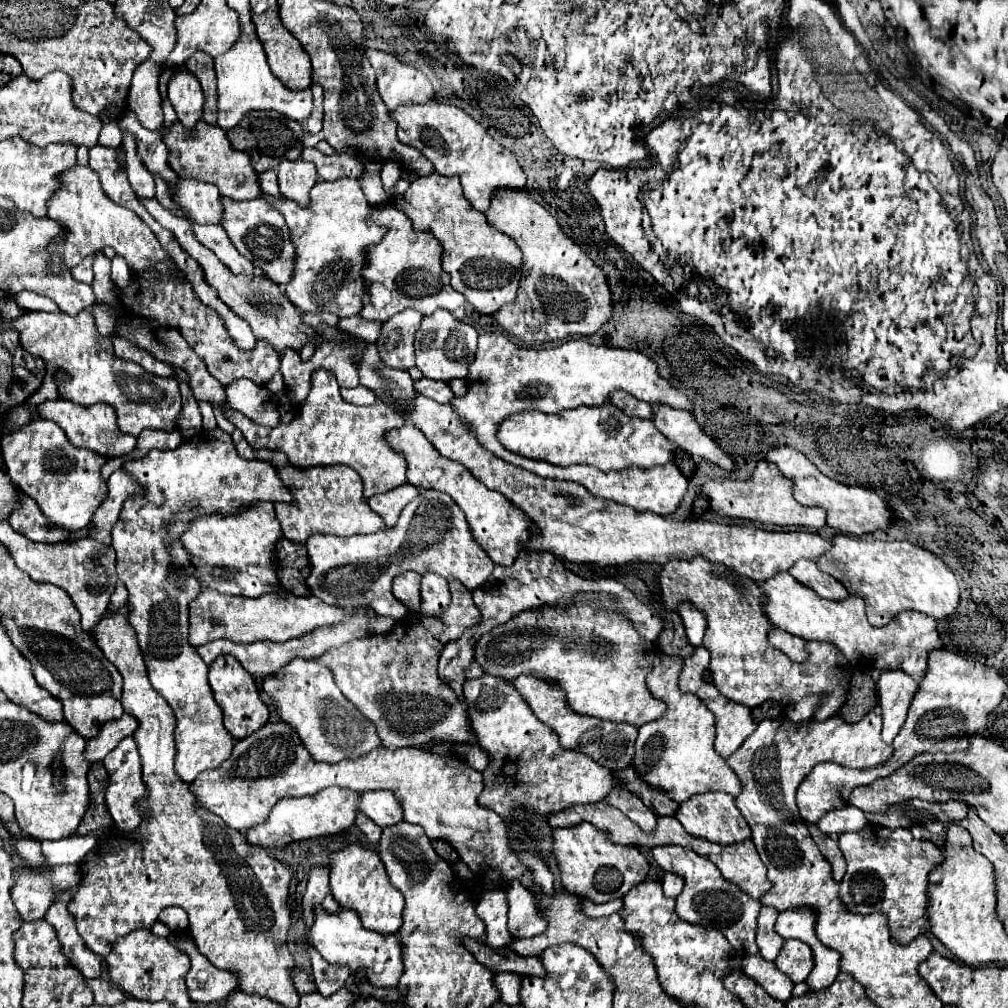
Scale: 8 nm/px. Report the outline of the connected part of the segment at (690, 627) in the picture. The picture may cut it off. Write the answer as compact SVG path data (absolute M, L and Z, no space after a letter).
M682 605L680 615L682 615L684 627L686 627L686 635L688 635L690 645L694 645L694 647L702 645L702 637L704 637L704 629L706 629L706 619L700 613L696 613L696 609L692 609L690 605Z

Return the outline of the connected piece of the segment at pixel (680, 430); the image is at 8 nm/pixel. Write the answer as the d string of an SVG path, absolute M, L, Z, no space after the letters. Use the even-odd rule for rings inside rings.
M656 405L654 417L652 417L656 429L664 433L676 447L688 451L694 461L712 461L718 467L732 471L732 459L722 453L722 449L698 427L694 417L688 411L682 409L672 409L668 405Z

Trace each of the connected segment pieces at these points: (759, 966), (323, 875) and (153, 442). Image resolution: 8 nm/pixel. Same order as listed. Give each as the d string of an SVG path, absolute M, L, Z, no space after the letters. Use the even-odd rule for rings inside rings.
M746 955L742 961L742 969L746 975L756 979L770 997L778 1001L788 1001L792 997L790 991L794 983L774 963L762 959L760 955Z
M312 867L308 873L308 887L306 893L302 897L302 909L304 909L304 921L306 927L310 927L312 921L312 907L320 905L328 911L336 911L340 909L340 905L334 901L332 893L330 893L330 883L328 883L328 867Z
M146 429L138 437L138 443L136 443L136 449L132 453L132 459L140 459L148 451L152 451L152 449L174 449L180 443L182 443L182 437L178 437L176 431L154 431L154 429Z

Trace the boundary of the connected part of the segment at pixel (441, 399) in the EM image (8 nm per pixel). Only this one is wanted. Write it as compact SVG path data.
M420 379L414 383L416 393L430 397L438 403L450 403L450 397L454 397L452 389L444 381L432 381L432 379Z

